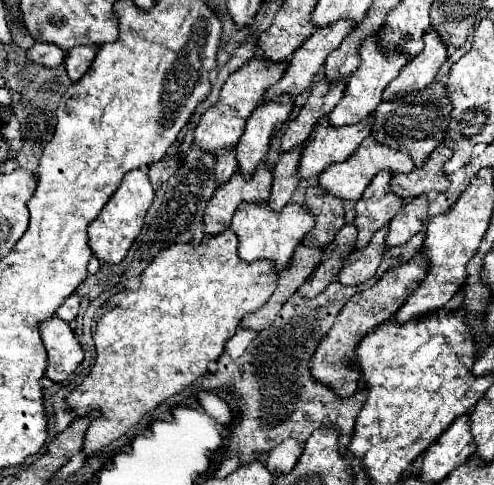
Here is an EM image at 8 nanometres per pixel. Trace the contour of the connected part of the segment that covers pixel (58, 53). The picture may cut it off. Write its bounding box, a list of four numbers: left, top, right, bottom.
[27,42,65,66]

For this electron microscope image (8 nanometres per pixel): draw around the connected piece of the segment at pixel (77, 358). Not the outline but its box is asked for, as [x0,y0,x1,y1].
[41,316,83,382]

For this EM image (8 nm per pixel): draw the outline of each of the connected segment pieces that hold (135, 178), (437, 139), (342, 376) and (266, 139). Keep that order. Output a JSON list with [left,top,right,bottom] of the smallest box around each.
[[89,170,153,264],[371,78,451,166],[311,254,429,396],[237,98,293,176]]

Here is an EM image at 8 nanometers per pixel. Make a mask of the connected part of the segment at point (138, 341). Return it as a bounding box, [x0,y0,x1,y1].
[67,228,277,456]

